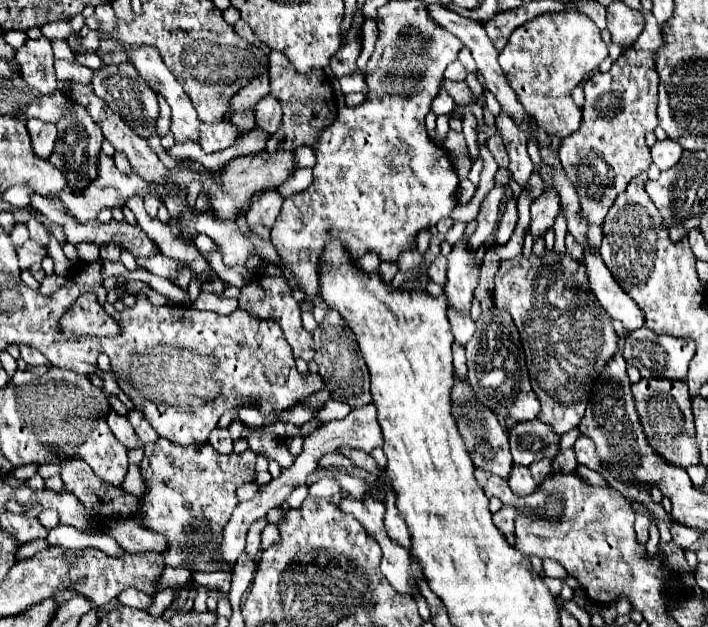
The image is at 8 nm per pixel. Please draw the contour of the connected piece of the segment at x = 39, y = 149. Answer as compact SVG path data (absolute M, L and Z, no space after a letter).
M26 120L26 128L30 132L30 138L32 138L32 148L34 152L48 160L50 154L52 154L52 148L54 148L54 142L56 142L56 126L54 124L48 124L48 122L42 122L42 120Z

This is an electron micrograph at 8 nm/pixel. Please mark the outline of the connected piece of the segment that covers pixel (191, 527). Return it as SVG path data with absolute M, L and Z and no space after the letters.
M158 438L154 444L144 446L144 458L140 462L140 474L144 478L146 490L140 498L138 520L144 528L168 536L168 552L184 552L196 542L194 552L208 556L200 568L188 568L190 572L212 570L212 560L216 558L216 540L224 524L228 524L232 510L236 508L236 490L256 480L256 454L246 450L242 454L222 456L210 444L178 446L170 440Z

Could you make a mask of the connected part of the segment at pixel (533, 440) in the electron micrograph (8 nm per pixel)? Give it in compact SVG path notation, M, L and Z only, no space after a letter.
M540 420L516 424L510 430L510 446L516 464L528 466L534 460L554 458L558 454L560 438L550 430L550 426L542 424Z

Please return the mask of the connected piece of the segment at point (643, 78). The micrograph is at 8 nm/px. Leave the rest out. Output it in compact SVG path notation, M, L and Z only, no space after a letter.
M628 48L622 52L620 60L610 72L596 72L584 84L584 106L582 106L582 122L574 136L564 138L560 148L560 162L568 178L572 180L578 196L580 196L580 216L584 216L586 224L602 224L606 212L614 204L616 196L626 190L628 182L648 170L652 164L650 148L644 144L646 132L652 132L658 126L656 104L658 104L658 76L654 52L650 50L634 50Z

